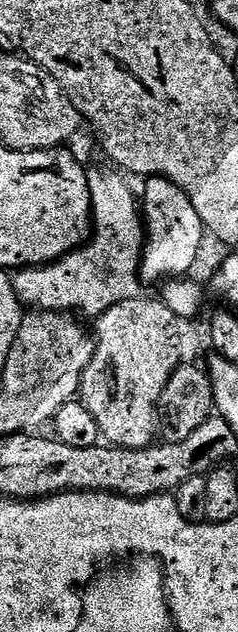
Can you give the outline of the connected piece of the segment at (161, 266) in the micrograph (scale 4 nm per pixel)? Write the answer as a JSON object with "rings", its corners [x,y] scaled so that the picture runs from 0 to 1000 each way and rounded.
{"rings":[[[630,280],[601,307],[601,358],[618,375],[592,405],[592,438],[613,448],[689,448],[798,432],[794,426],[845,402],[845,381],[870,377],[861,356],[845,351],[819,323],[714,282]]]}

